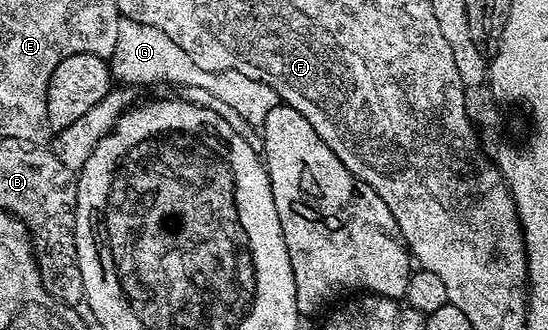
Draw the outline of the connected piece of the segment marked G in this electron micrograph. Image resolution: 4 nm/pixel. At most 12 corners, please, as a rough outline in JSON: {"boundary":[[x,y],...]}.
{"boundary":[[123,18],[113,81],[171,82],[223,102],[254,128],[280,104],[252,76],[208,72],[152,28]]}

